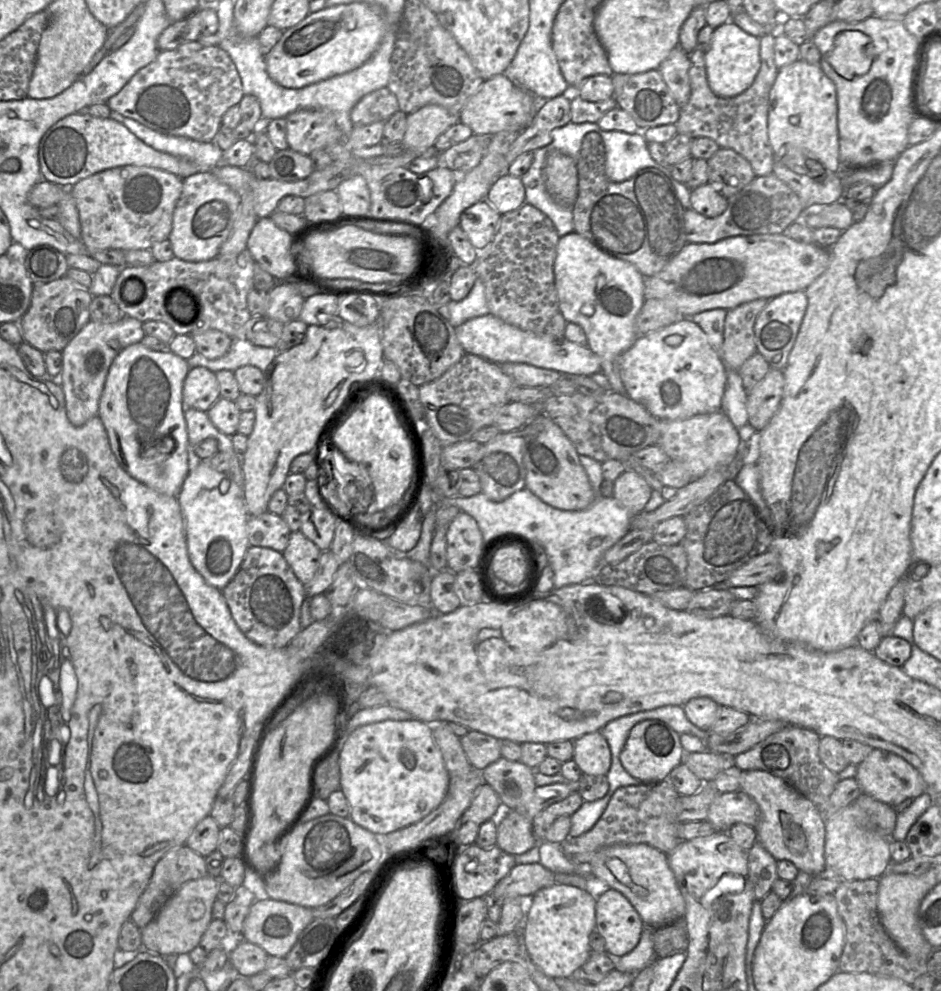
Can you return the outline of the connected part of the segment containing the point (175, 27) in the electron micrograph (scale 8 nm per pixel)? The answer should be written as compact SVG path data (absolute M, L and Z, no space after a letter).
M200 8L181 20L171 22L158 37L159 50L175 49L184 43L197 40L201 34L201 26Z

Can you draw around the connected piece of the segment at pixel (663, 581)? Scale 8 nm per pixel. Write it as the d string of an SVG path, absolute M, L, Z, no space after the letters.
M651 540L621 562L604 565L594 577L593 582L601 586L620 586L652 595L684 587L687 566L686 552L681 544L665 545Z

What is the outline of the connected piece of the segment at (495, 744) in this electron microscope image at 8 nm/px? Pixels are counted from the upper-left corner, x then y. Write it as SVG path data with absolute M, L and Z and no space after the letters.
M469 730L460 742L469 763L477 771L482 771L501 757L499 740L492 736Z

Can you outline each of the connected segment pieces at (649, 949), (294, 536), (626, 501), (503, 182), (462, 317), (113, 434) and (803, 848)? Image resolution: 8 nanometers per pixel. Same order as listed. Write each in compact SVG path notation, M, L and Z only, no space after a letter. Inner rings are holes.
M644 926L638 945L628 954L614 958L614 968L625 973L636 975L658 959L653 947L653 928Z
M295 531L291 533L282 555L298 580L305 585L317 572L320 553L319 548L301 531Z
M625 470L613 482L613 497L632 515L644 511L650 499L651 487L643 477L631 470Z
M504 174L491 186L486 200L502 215L521 207L525 187L520 177Z
M480 278L474 282L470 293L461 301L448 302L449 322L457 327L469 319L490 313L485 295L485 287Z
M141 342L135 343L124 348L113 360L103 388L103 392L100 397L98 416L101 419L110 442L110 447L112 452L114 453L118 463L120 466L133 478L145 484L146 486L169 496L177 497L179 491L181 490L182 484L191 469L194 458L192 457L192 449L190 449L189 441L188 441L188 432L187 425L184 418L185 404L183 403L183 384L184 380L190 370L190 367L187 363L187 360L184 358L172 353L170 350L168 351L154 351L147 347L145 347ZM169 439L173 440L174 449L170 453L160 453L159 455L153 457L141 457L141 451L146 451L150 447L155 446L160 442L164 442L165 445L170 445Z
M762 770L741 771L740 791L749 795L760 809L756 841L777 861L789 860L799 871L811 876L825 869L825 823L818 808L783 779Z

